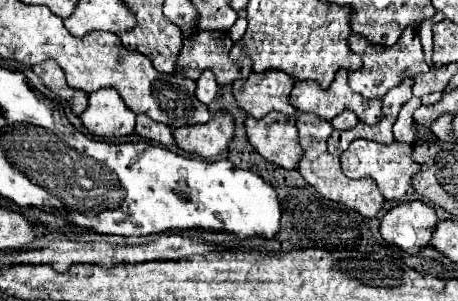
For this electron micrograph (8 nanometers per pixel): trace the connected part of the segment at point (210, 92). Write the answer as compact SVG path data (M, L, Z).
M205 70L205 72L201 74L201 78L197 80L197 90L195 90L197 98L199 98L203 104L209 104L209 102L215 98L217 90L219 90L219 84L217 84L217 80L215 80L215 74L213 74L211 70Z

